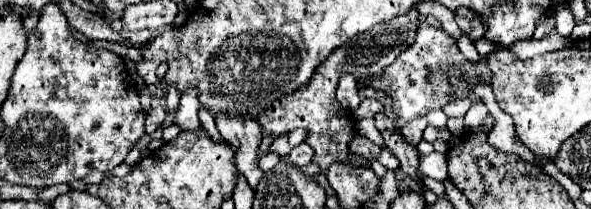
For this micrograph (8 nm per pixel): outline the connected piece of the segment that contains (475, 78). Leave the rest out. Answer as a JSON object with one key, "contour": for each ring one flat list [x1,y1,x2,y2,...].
{"contour":[[421,19,415,43,403,49,391,65,383,67,381,75,373,77,369,85,393,101,391,107,397,115,397,125,405,127,413,119,427,115,431,109,441,109,453,99,469,97,471,103,481,103,481,97,473,91,473,87,479,83,491,83,487,59,479,59,475,63,467,61,445,29,435,29,425,19]]}

